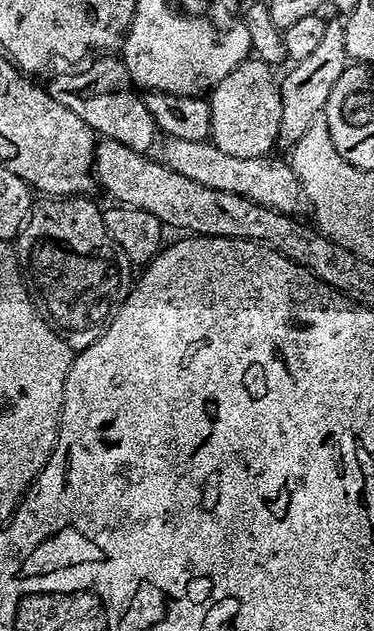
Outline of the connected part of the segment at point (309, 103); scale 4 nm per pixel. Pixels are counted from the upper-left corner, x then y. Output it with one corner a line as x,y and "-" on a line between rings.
325,36
317,44
317,48
313,48
313,52
305,56
305,60
294,63
290,68
292,70
283,79
280,77
277,82
279,92
277,142
284,148
294,146
295,141
320,117
333,84
337,84
337,76
341,76
345,69
342,43
336,39
334,42
331,36

